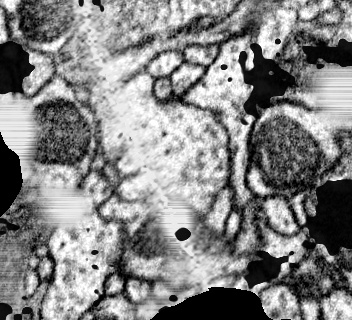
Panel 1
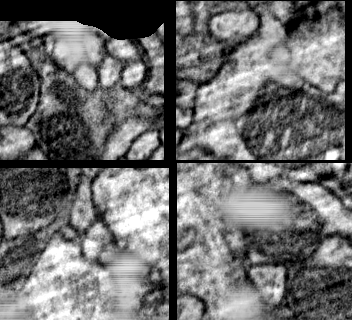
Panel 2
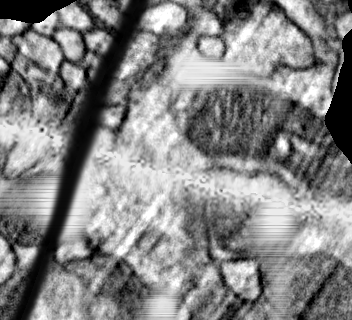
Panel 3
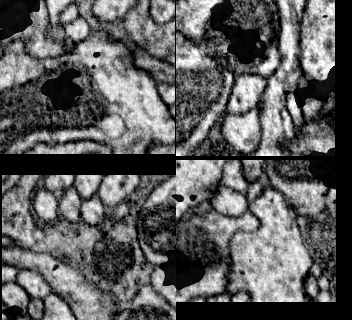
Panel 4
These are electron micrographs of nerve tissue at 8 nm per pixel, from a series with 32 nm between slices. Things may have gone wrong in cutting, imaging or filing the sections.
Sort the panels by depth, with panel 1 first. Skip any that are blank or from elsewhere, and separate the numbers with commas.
1, 4, 3, 2

